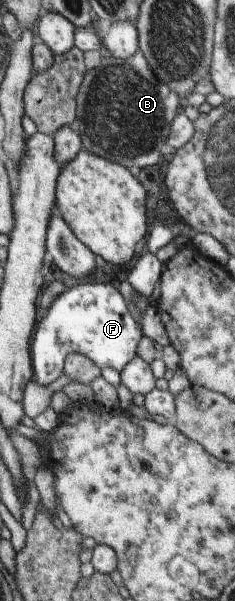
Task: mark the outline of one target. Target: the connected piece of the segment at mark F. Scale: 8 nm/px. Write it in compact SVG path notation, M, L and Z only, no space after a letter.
M86 283L63 291L46 309L46 315L38 321L30 341L32 377L38 385L48 385L63 373L64 359L71 353L86 355L98 369L110 367L120 375L124 365L135 356L135 349L143 333L128 311L120 292L110 284Z

